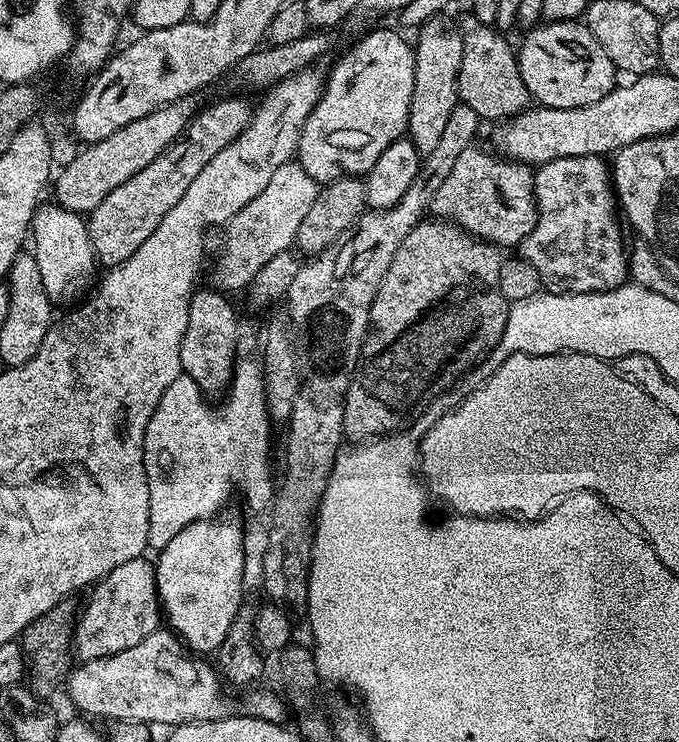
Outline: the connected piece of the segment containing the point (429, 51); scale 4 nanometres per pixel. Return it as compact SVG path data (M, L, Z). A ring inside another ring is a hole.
M433 18L425 21L415 33L414 51L414 94L410 98L410 114L408 115L407 139L411 140L421 157L430 154L434 146L442 139L442 129L450 118L450 110L458 103L456 95L456 79L462 64L464 49L463 35L455 23L444 18Z

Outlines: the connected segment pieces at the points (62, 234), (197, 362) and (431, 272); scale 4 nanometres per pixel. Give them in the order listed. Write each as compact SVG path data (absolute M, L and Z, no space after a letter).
M59 206L37 207L32 215L30 248L35 255L38 271L41 274L42 288L53 306L72 306L83 301L93 291L97 279L98 261L92 253L92 243L88 238L88 225L85 217Z
M207 287L192 293L186 318L186 334L182 334L180 370L193 380L201 393L223 393L231 383L232 373L238 363L236 339L240 336L240 328L236 325L236 312L228 301L231 299L215 287Z
M421 222L416 224L402 238L402 246L398 246L398 254L394 254L394 262L390 262L390 270L382 278L378 286L378 294L374 294L374 302L368 311L368 333L364 335L364 341L360 347L360 357L356 363L356 369L352 372L352 381L348 384L348 391L343 393L342 407L344 409L344 434L356 442L367 442L377 436L391 434L397 430L403 429L404 424L423 404L431 402L435 396L440 396L456 379L463 377L469 370L477 367L483 361L489 352L493 351L502 338L502 330L506 330L506 318L510 304L502 296L499 290L499 266L502 261L501 249L495 244L489 244L487 240L477 240L469 232L464 232L454 224L447 222L432 222L436 224L427 224Z

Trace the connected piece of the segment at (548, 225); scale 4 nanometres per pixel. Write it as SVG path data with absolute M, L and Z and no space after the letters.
M571 156L554 158L535 169L532 190L536 201L536 225L518 246L518 252L523 260L534 266L547 291L558 294L609 292L629 279L626 244L624 248L624 236L620 233L618 201L609 165L604 163L598 156Z

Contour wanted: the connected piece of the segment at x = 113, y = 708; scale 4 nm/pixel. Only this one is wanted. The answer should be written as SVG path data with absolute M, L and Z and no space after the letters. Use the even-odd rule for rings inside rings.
M157 630L151 632L138 646L130 646L130 650L122 650L113 656L85 660L77 663L67 675L66 690L68 696L89 717L105 716L105 721L133 720L149 726L156 724L193 724L207 720L223 720L226 715L224 709L224 692L220 689L221 677L217 669L207 664L207 659L188 651L183 640L171 630Z

